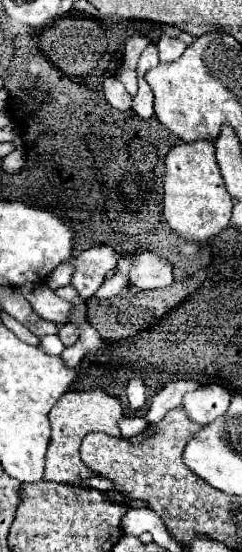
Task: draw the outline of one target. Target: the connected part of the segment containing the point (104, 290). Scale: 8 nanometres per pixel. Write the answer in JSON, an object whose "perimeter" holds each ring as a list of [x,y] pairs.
{"perimeter":[[[120,257],[114,275],[102,283],[102,287],[96,291],[96,297],[98,299],[110,299],[110,297],[118,295],[130,283],[128,281],[128,269],[130,269],[130,265],[132,265],[132,257]]]}

